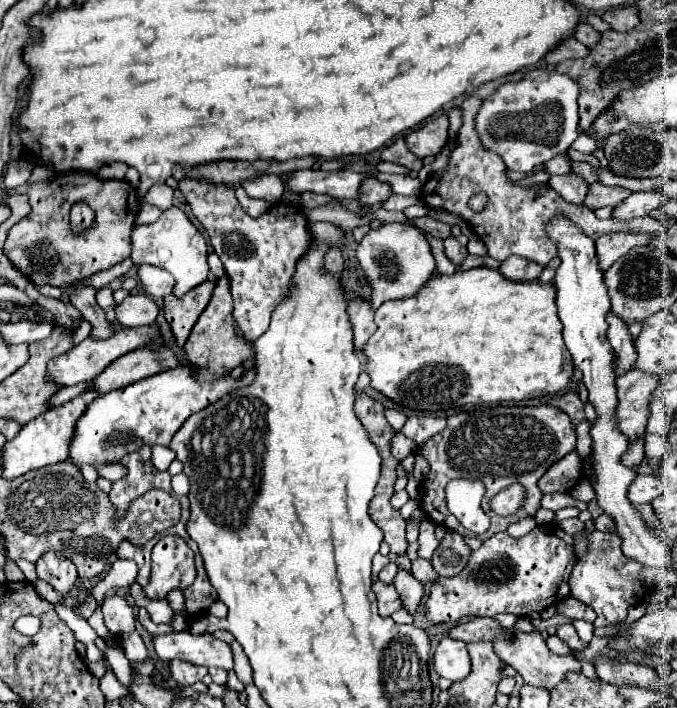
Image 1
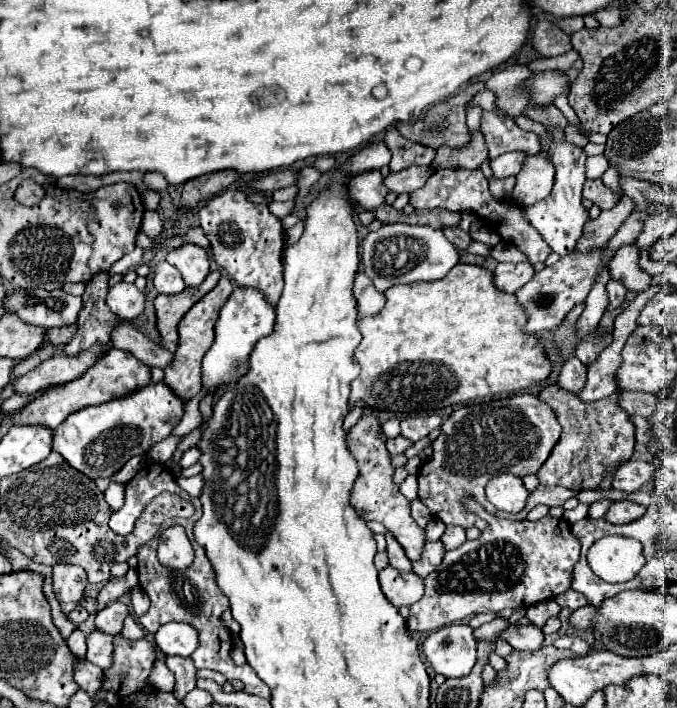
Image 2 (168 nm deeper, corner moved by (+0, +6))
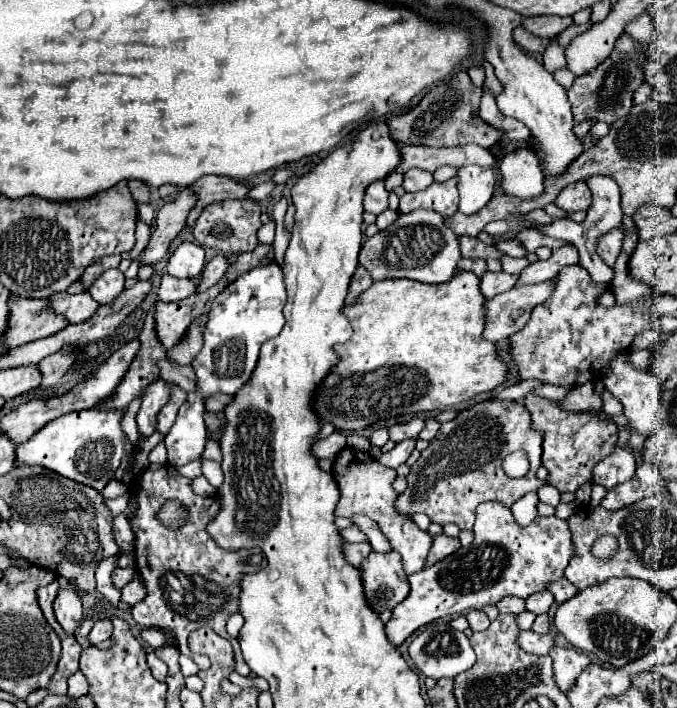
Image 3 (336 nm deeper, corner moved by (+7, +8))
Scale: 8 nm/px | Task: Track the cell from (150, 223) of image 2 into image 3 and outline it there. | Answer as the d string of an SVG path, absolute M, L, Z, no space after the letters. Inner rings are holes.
M137 222L137 232L135 232L135 236L137 236L137 242L135 242L133 250L129 252L129 254L131 254L131 260L135 260L135 258L143 252L143 248L147 246L149 236L151 236L151 228L149 228L147 224L143 224L143 222Z

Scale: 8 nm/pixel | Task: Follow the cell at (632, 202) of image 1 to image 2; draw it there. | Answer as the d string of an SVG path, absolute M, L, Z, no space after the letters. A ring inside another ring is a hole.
M622 196L616 206L612 206L610 210L602 210L598 218L588 220L586 230L582 238L578 240L576 250L590 250L594 246L606 244L618 232L620 224L632 214L634 208L636 208L634 200L628 196Z

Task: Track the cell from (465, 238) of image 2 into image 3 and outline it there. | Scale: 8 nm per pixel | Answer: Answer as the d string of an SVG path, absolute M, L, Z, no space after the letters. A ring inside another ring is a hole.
M461 236L461 238L459 238L459 244L461 244L463 258L471 258L471 260L475 260L475 258L483 258L483 260L495 258L495 260L499 260L499 258L503 256L493 244L485 244L485 242L481 242L479 238Z

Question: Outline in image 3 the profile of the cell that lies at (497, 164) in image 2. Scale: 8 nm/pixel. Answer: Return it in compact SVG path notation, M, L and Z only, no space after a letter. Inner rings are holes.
M463 166L457 172L459 182L459 212L461 214L473 214L481 210L491 196L495 194L495 170L481 168L481 166Z

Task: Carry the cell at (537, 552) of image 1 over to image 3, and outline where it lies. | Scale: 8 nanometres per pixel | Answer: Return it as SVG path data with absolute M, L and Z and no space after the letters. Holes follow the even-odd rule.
M497 500L479 504L473 530L475 540L469 548L459 548L447 560L409 576L411 592L385 624L387 640L393 646L401 646L417 628L437 618L479 610L485 604L497 604L505 596L527 598L529 594L541 592L549 582L563 576L563 570L573 556L571 532L565 520L559 520L557 516L537 516L529 526L519 526L511 510Z

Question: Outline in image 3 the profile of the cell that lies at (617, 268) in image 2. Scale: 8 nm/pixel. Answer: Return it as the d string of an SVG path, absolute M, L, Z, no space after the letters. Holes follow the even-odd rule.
M613 228L611 232L603 234L597 238L597 254L603 258L603 262L607 266L613 266L619 252L621 252L621 244L623 244L623 230L621 228Z

